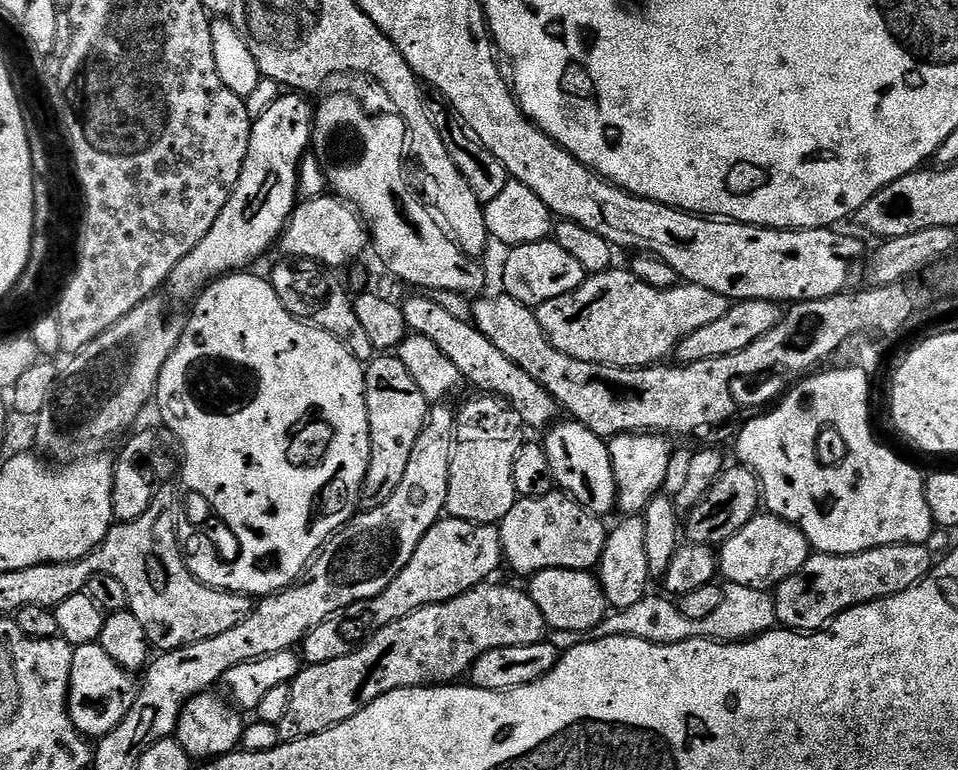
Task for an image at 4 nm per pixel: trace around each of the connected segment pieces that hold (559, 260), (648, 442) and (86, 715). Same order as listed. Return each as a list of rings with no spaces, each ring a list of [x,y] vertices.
[[[555,239],[520,244],[507,254],[509,256],[504,260],[503,291],[518,302],[529,306],[545,304],[550,302],[550,298],[562,298],[566,294],[577,292],[584,285],[586,273],[582,270],[582,265],[568,251],[562,250]]]
[[[627,432],[607,441],[616,483],[616,508],[622,510],[621,513],[643,513],[644,507],[663,489],[660,487],[667,482],[672,468],[671,442],[667,435],[642,432]]]
[[[99,642],[95,644],[77,644],[72,649],[72,665],[70,666],[70,686],[68,687],[68,713],[74,722],[74,726],[80,731],[80,735],[85,738],[99,738],[110,734],[130,714],[130,706],[134,706],[138,684],[133,673],[127,672]]]

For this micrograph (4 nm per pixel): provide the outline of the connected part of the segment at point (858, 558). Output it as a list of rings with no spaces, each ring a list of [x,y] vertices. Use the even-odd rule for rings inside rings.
[[[891,544],[849,556],[809,555],[802,570],[774,589],[776,619],[793,632],[815,632],[848,608],[910,590],[934,566],[928,550],[922,544]]]

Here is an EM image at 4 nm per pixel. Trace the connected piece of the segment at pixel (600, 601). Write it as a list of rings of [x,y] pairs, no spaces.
[[[551,568],[531,577],[527,592],[535,605],[542,610],[549,629],[557,632],[588,634],[595,631],[608,614],[605,594],[599,579],[588,570],[574,571],[569,568]]]

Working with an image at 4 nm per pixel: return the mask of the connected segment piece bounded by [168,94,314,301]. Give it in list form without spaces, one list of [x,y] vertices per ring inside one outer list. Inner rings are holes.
[[[282,94],[266,114],[253,119],[246,162],[242,162],[242,174],[238,174],[238,186],[234,186],[230,202],[222,206],[218,222],[210,226],[210,234],[168,275],[170,289],[178,299],[191,301],[213,280],[252,266],[248,264],[284,235],[284,227],[298,203],[296,179],[300,176],[300,159],[312,142],[314,108],[304,100],[307,99],[300,94]]]

